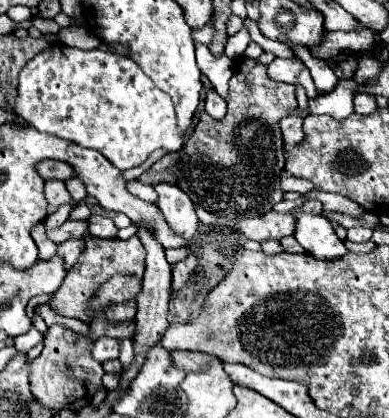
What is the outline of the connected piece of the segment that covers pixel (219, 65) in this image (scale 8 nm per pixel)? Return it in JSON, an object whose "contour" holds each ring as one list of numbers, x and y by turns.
{"contour":[[197,45,195,49,197,49,197,65,199,65,201,73,207,75,213,89,219,91,219,95,223,99,227,99,227,91,229,91,227,81,233,75,233,69,231,69,233,61,227,55,219,55,219,57,211,55,207,45]]}

